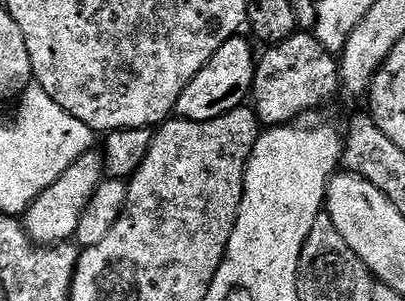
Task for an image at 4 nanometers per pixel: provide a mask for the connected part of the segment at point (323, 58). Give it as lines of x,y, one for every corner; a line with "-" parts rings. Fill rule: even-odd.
298,31
286,41
281,41
278,45
270,45
264,50
265,54
260,54
253,80
253,91
251,94
252,104
257,111
257,120
265,127
276,127
278,125
288,125
296,122
304,113
309,113
312,109
317,109
320,105
325,105
341,85
341,75
339,72
339,61
334,54
327,52
323,46
317,42
316,37
309,31

